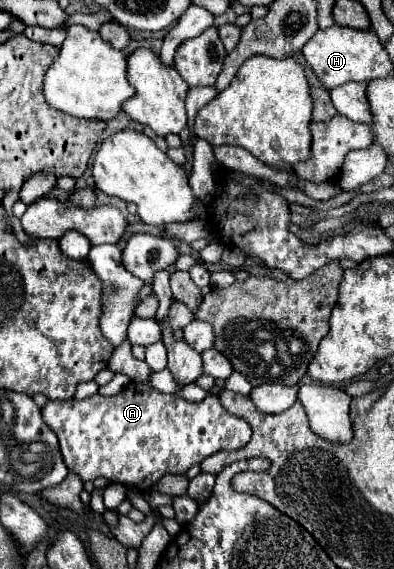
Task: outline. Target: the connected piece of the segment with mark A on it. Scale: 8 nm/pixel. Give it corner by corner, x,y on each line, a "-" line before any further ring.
130,382
130,386
126,386
118,396
110,396
110,398
100,396
100,394
94,394
94,396
84,398
84,400
74,400
74,398
70,398
70,400
48,400
48,402
44,404
44,408
42,408
42,418
44,418
44,422
54,430
54,434
58,436
60,448
62,448
62,456
64,456
64,462
66,462
66,466
68,466
70,472
76,472
84,482
86,482
86,480
94,480
94,478
98,478
98,476
104,476
106,480
110,480
112,483
140,488
140,490
150,490
152,484
156,484
164,474
186,474
188,468
192,468
194,464
200,464
206,456
210,456
210,454
214,454
214,452
220,452
220,450
238,450
238,448
242,448
244,444
248,444
248,442
250,442
250,436
252,436
250,426
248,426
242,418
236,418
236,416
228,414
228,412
222,408
218,396
206,396
202,402
186,402
186,400
182,400
182,398
178,398
178,396
162,394
162,392
150,388
148,384
142,384
142,382

